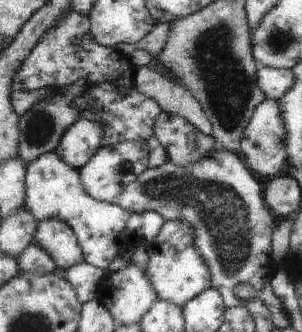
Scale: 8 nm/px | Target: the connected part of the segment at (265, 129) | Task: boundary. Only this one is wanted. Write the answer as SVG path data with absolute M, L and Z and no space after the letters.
M265 99L255 109L241 136L240 156L250 170L262 177L274 177L286 164L286 129L281 117L281 105L274 99Z

